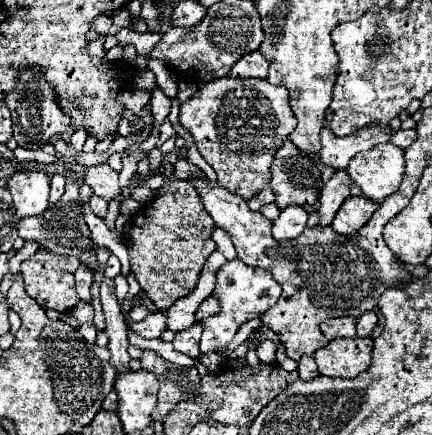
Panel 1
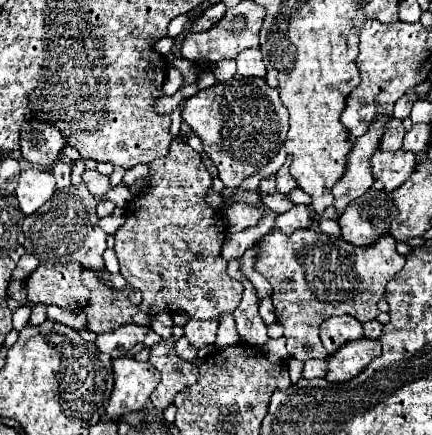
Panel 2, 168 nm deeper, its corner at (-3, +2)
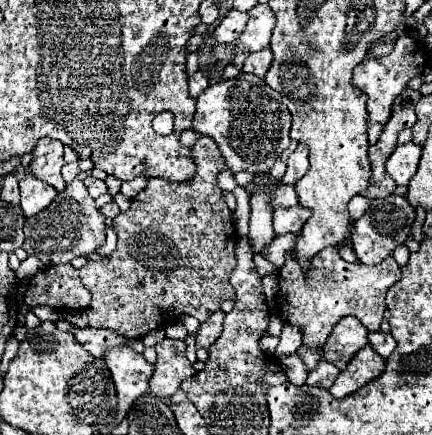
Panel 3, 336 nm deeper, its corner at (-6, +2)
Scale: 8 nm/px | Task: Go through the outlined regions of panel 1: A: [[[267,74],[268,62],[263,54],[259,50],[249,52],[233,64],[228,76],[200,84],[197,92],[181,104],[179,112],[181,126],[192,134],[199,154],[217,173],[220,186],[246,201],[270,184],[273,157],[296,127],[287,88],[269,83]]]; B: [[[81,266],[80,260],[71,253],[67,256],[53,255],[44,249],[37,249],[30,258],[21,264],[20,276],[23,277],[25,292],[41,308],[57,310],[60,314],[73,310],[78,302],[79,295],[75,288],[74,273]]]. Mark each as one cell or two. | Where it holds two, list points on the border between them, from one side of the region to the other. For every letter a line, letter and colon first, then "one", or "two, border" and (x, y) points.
A: two, border (228, 76), (247, 77), (266, 79)
B: one

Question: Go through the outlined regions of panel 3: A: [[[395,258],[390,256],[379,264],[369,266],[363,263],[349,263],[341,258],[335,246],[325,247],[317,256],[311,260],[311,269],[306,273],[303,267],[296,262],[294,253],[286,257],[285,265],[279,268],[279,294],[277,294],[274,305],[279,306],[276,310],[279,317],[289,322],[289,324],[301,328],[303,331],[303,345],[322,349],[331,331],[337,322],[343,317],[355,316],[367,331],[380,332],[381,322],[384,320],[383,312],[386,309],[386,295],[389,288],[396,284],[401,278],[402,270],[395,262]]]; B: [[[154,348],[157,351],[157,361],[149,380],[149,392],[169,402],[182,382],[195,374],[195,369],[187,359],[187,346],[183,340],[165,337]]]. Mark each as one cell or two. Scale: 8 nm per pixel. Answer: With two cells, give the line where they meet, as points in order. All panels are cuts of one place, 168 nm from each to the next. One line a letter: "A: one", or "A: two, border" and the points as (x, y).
A: one
B: one

